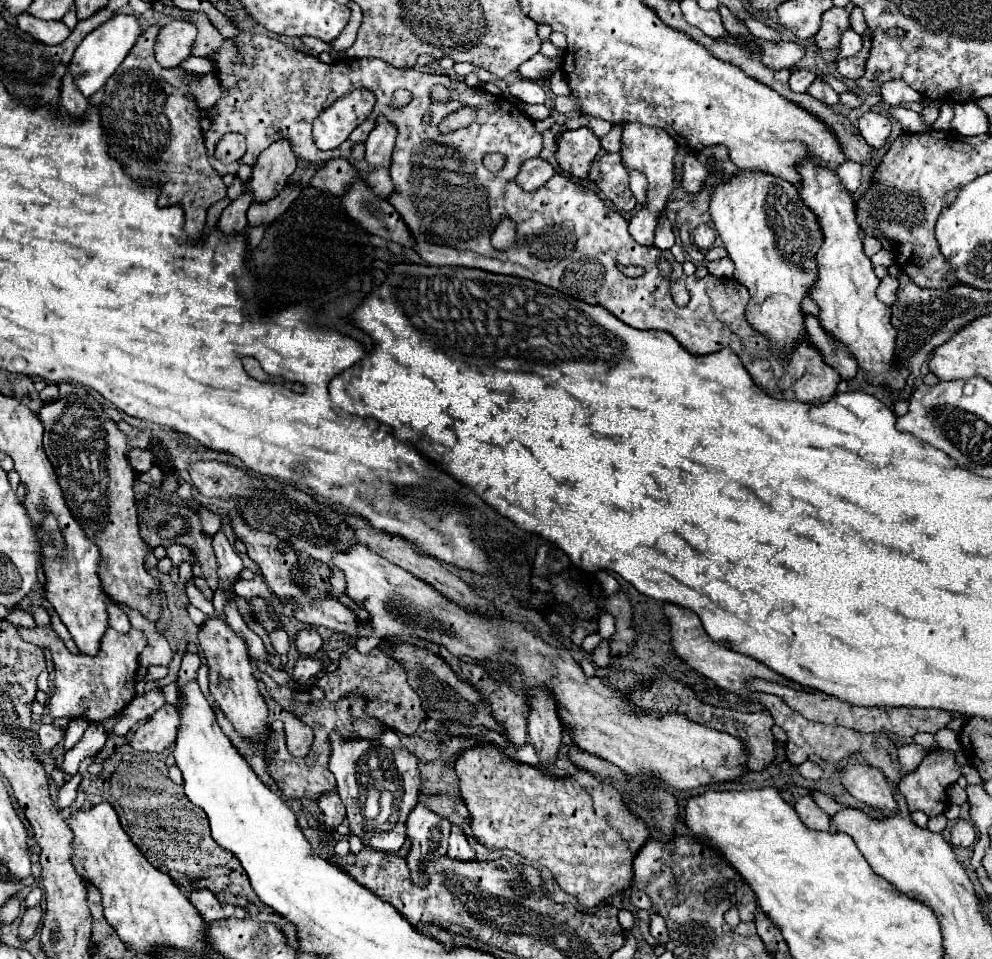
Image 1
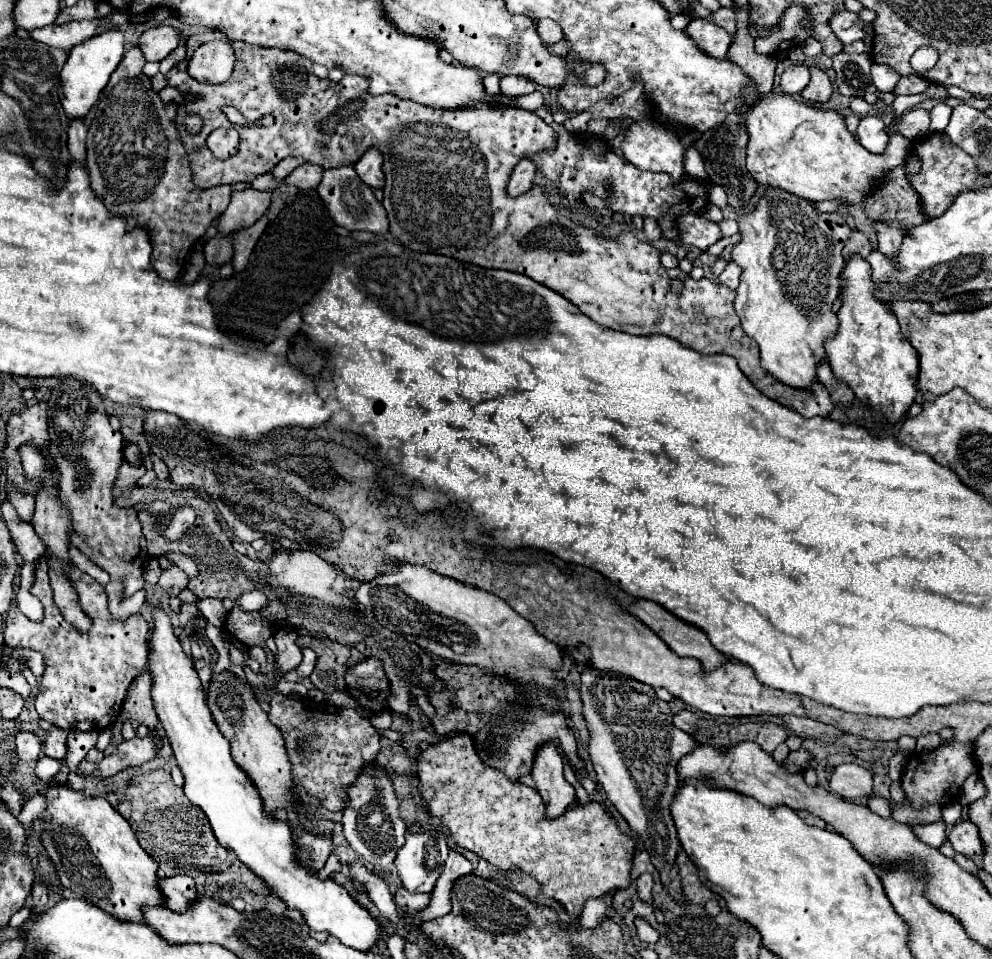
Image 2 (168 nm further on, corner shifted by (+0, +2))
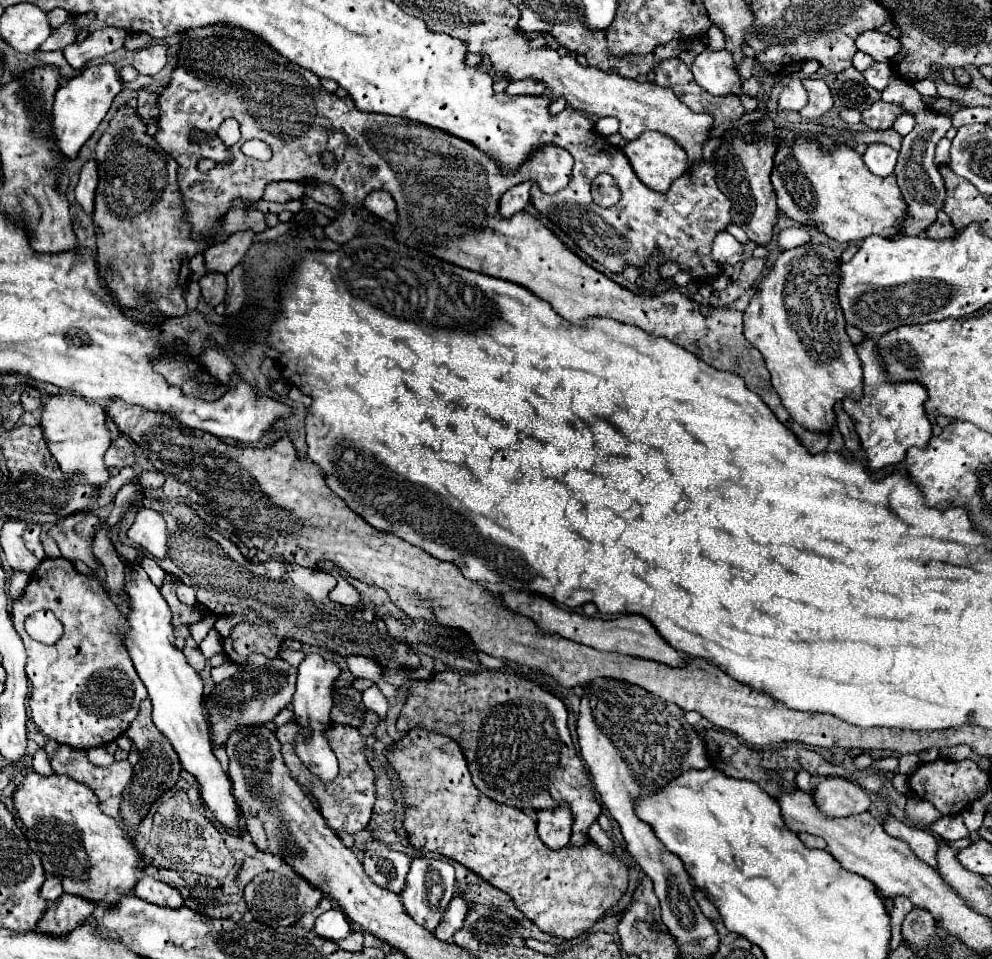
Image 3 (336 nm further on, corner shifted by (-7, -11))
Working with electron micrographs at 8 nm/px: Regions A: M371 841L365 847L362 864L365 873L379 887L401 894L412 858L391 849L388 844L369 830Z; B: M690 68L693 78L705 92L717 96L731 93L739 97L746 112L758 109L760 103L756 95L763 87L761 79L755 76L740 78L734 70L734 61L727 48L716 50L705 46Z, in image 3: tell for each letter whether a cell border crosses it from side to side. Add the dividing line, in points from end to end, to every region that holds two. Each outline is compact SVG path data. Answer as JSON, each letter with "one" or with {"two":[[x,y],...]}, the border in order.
{"A":"one","B":{"two":[[740,78],[739,90],[745,95],[755,96]]}}

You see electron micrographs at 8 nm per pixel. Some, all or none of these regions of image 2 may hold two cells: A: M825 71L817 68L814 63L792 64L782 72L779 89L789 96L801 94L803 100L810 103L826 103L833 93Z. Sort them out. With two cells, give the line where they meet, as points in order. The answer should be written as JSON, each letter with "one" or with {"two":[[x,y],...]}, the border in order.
{"A":{"two":[[809,66],[809,79],[800,93]]}}

